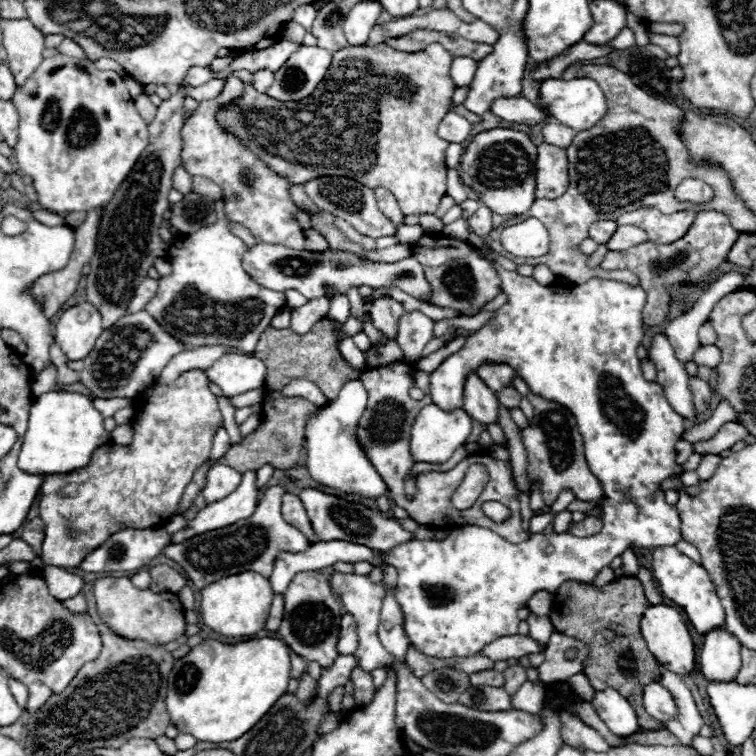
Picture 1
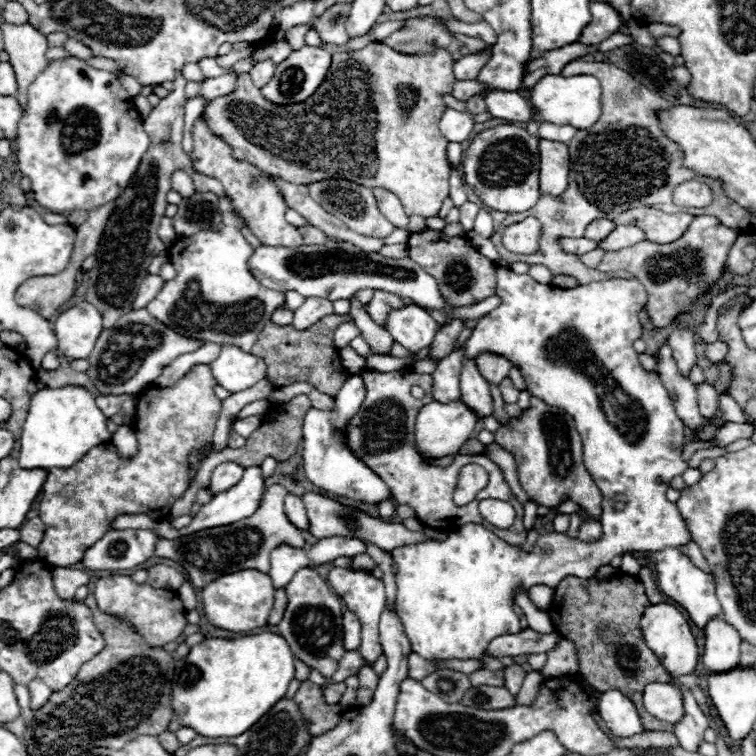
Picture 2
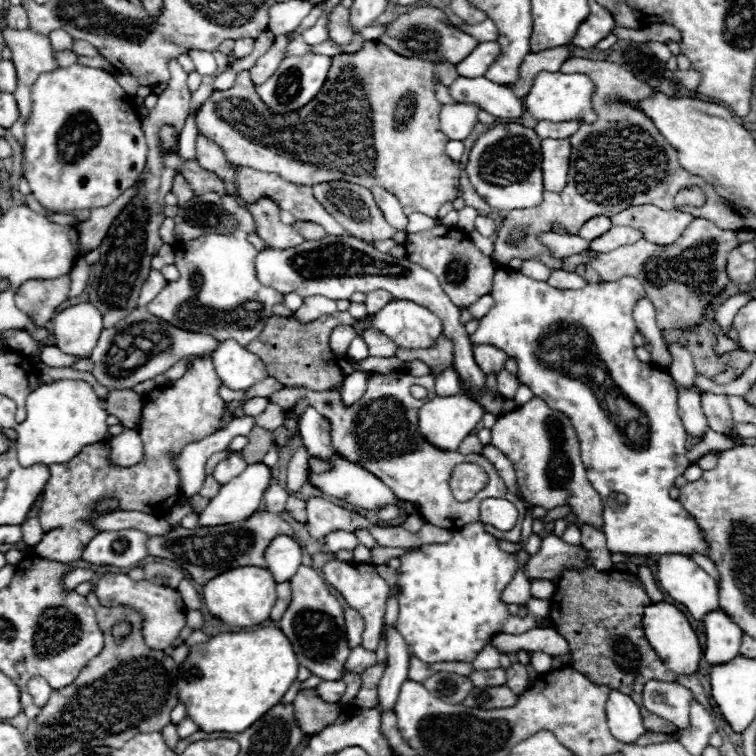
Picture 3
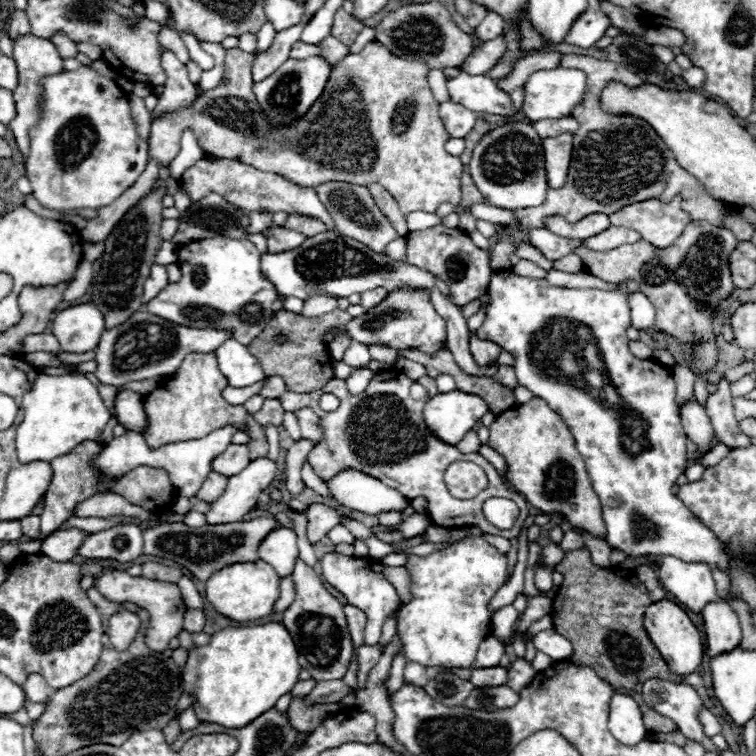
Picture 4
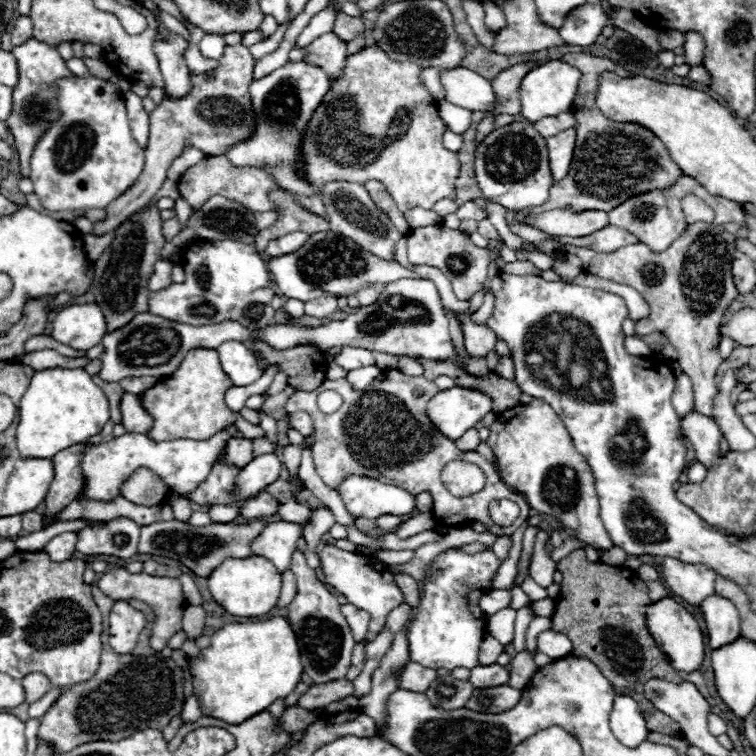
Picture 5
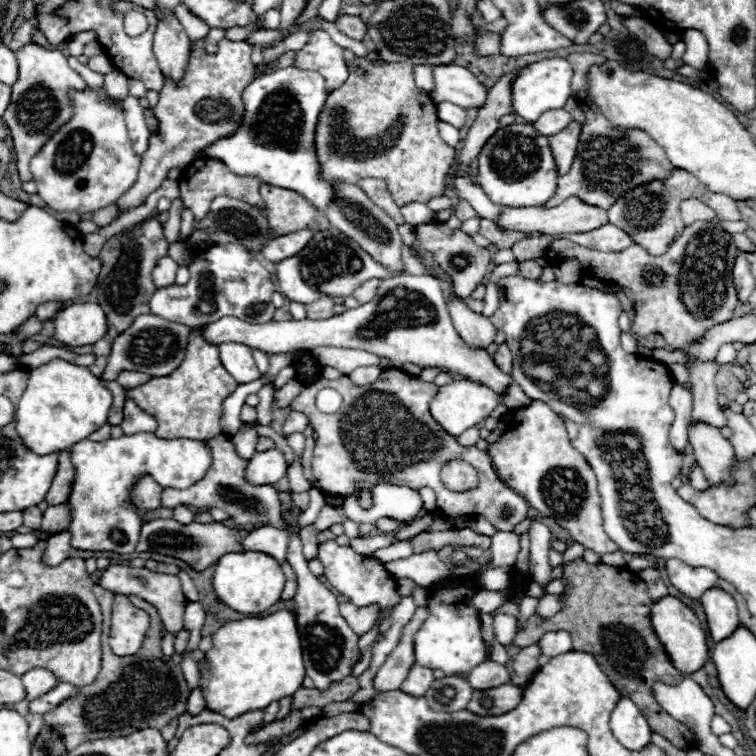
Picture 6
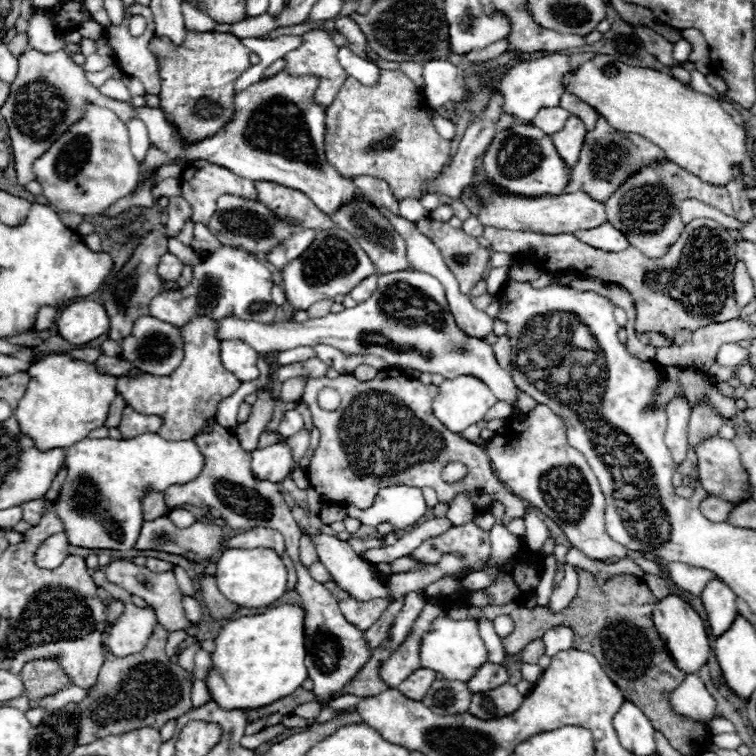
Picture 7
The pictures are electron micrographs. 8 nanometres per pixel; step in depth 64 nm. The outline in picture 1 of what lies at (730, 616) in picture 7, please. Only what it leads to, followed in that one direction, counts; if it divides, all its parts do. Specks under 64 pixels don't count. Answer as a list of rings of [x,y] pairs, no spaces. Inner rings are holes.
[[[714,628],[704,636],[700,668],[706,680],[732,680],[740,670],[740,642],[724,628]]]

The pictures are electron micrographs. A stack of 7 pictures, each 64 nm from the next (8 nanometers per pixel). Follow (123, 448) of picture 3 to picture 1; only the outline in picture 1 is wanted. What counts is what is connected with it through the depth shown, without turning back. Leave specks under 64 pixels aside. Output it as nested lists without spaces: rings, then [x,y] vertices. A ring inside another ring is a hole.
[[[120,424],[120,426],[116,426],[112,432],[110,432],[110,436],[112,436],[112,440],[116,442],[116,444],[120,444],[120,446],[130,446],[132,444],[132,436],[134,432],[132,432],[132,426],[130,424]]]

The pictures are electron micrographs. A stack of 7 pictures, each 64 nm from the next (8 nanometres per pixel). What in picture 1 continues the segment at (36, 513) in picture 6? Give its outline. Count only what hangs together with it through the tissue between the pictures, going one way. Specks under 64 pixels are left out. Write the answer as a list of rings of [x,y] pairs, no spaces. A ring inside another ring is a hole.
[[[34,518],[30,522],[26,522],[22,526],[22,534],[20,538],[32,546],[32,550],[36,554],[40,554],[40,548],[42,548],[42,540],[44,540],[44,522],[40,518]]]

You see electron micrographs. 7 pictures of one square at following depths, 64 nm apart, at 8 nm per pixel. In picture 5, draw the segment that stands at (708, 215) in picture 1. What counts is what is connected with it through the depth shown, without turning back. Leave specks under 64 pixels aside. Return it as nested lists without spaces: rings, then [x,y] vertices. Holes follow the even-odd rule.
[[[694,222],[688,224],[684,234],[660,254],[652,252],[640,242],[608,254],[564,244],[566,254],[574,254],[582,260],[582,268],[586,274],[632,286],[642,294],[642,298],[648,302],[650,314],[634,322],[634,332],[638,336],[662,332],[668,338],[668,342],[678,352],[678,364],[692,380],[694,410],[712,420],[716,420],[714,398],[718,394],[714,378],[718,366],[722,364],[718,348],[712,350],[712,346],[718,342],[718,326],[724,318],[724,312],[738,296],[732,280],[732,254],[736,252],[734,240],[734,234],[726,232],[722,226]]]

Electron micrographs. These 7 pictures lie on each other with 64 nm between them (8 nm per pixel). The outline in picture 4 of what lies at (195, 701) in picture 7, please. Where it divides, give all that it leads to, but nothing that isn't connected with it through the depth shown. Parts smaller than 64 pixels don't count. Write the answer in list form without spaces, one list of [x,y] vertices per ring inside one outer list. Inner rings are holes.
[[[188,706],[188,708],[178,716],[178,720],[180,720],[182,730],[192,730],[192,728],[196,728],[196,726],[198,726],[198,722],[200,722],[192,706]]]

